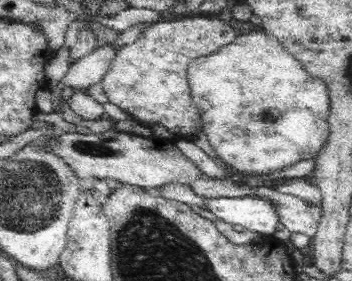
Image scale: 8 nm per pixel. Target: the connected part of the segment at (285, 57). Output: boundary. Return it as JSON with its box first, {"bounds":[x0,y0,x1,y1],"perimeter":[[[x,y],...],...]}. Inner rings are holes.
{"bounds":[185,30,330,178],"perimeter":[[[263,30],[244,32],[217,52],[192,60],[185,78],[194,105],[199,109],[209,146],[237,172],[261,178],[289,168],[293,162],[315,160],[326,148],[330,136],[327,85],[311,76],[280,40]],[[267,114],[277,114],[277,118],[267,122]]]}

